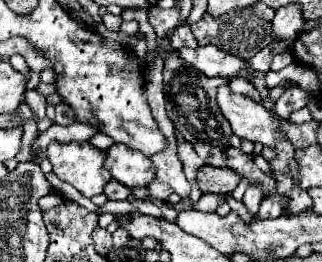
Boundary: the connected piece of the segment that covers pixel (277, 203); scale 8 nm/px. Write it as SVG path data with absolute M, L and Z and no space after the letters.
M264 197L258 209L258 219L274 219L282 215L286 197Z

